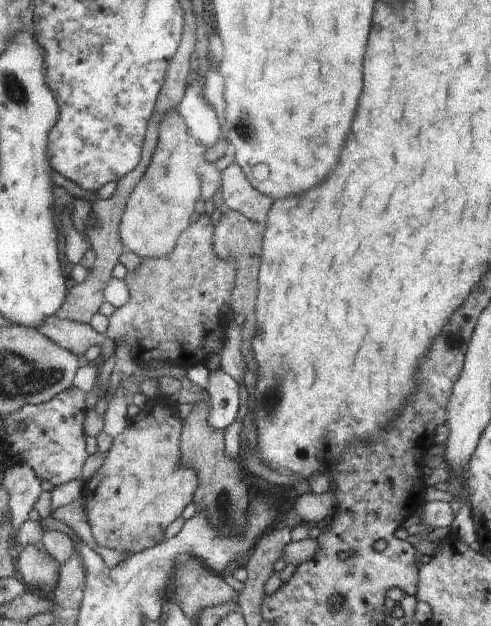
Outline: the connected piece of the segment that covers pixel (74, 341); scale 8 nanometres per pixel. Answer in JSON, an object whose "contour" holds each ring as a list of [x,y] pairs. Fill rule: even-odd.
{"contour":[[[56,315],[47,317],[46,322],[37,329],[54,344],[80,358],[87,348],[107,344],[107,338],[105,338],[107,336],[104,333],[95,332],[90,325],[59,319]]]}

